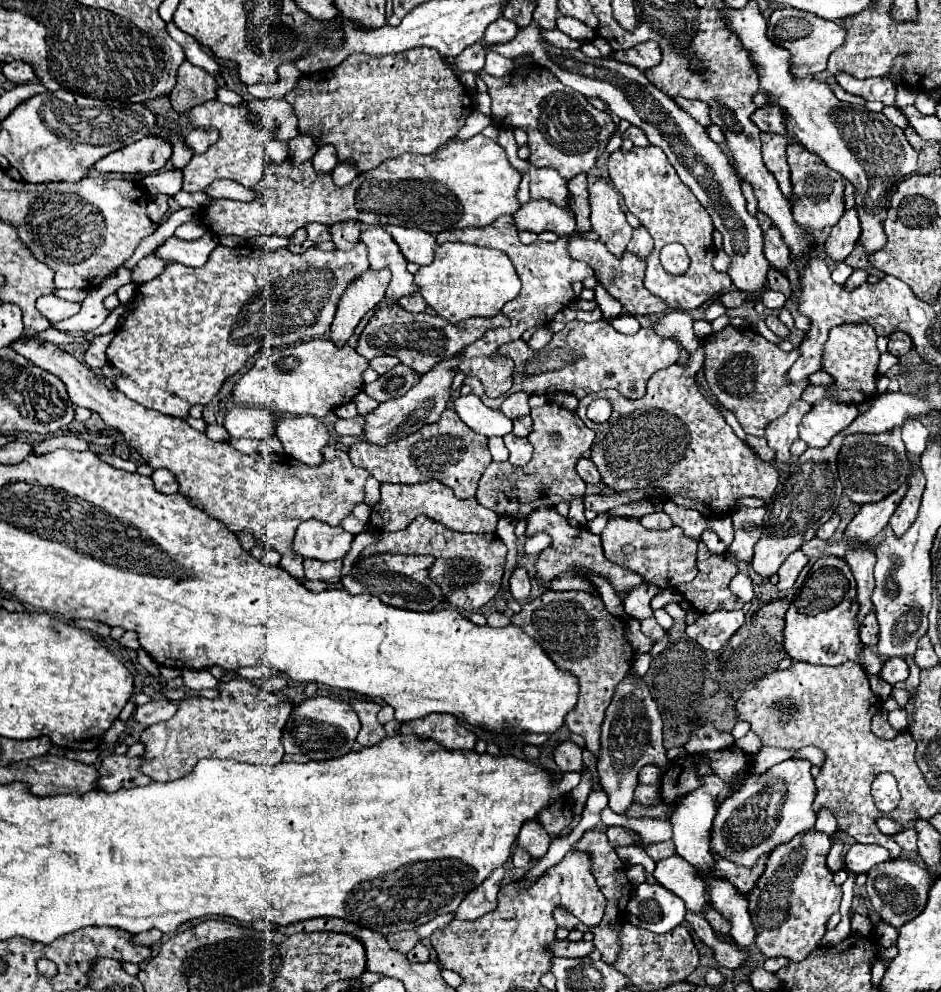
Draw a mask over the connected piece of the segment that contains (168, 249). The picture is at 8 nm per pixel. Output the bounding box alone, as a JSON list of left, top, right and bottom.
[156,232,218,266]

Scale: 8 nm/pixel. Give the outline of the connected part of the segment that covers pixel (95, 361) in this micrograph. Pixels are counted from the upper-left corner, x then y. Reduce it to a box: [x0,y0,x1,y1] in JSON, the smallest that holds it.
[86,332,114,368]

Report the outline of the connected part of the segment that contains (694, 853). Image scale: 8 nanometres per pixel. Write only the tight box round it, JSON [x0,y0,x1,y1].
[670,762,740,876]

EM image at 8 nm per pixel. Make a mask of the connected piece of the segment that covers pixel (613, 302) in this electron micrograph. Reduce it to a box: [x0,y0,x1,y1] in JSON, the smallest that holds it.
[594,284,622,320]

